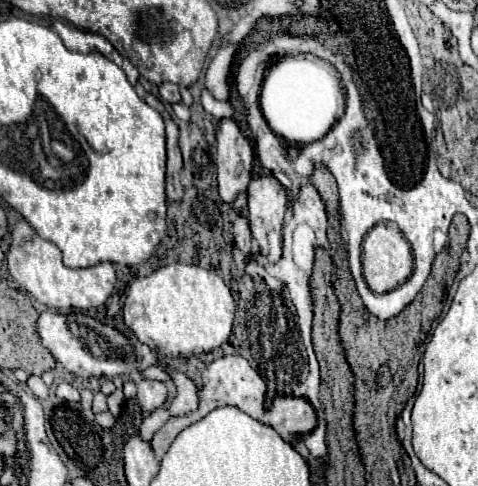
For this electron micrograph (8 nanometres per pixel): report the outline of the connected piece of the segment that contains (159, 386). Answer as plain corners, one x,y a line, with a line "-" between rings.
140,380
138,382
138,402
142,410
152,412
154,408
162,406
166,402
166,386
156,380

